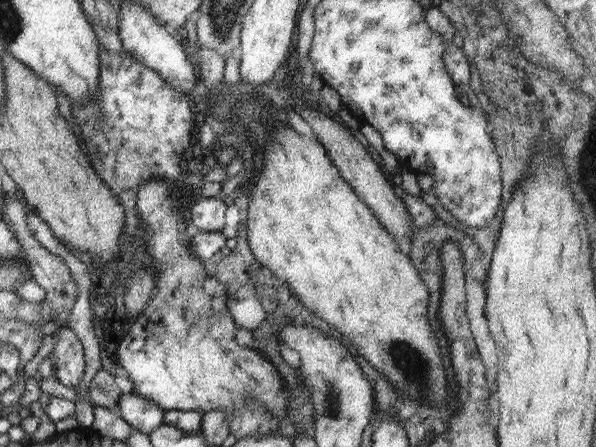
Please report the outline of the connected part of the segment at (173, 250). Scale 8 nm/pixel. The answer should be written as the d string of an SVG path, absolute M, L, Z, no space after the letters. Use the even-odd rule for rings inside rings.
M160 176L160 180L158 181L157 177L151 177L151 179L147 179L143 181L139 187L136 187L136 205L138 206L138 215L140 214L140 218L143 223L143 231L145 238L145 245L148 246L146 250L150 257L156 261L156 265L158 267L152 268L154 273L156 273L156 288L157 294L148 302L148 305L140 313L138 320L134 322L131 330L127 333L124 341L120 343L120 347L118 347L118 361L119 364L126 369L128 372L129 381L132 383L127 390L132 391L139 395L140 397L145 397L150 401L153 401L154 404L159 405L163 410L169 409L177 409L184 411L199 411L201 413L207 412L210 410L222 410L225 411L228 415L232 414L233 411L240 406L243 406L248 400L258 400L270 413L273 419L272 425L274 428L278 428L279 423L281 422L282 417L286 415L286 390L284 390L284 379L278 374L274 364L269 362L263 355L260 355L258 349L254 349L253 347L242 347L238 345L236 341L235 330L237 325L235 325L235 321L231 316L231 313L227 309L227 304L223 305L223 309L213 309L211 307L211 303L213 297L208 295L204 289L204 283L210 279L210 273L204 267L204 263L202 260L195 257L194 250L192 247L192 235L186 228L185 220L183 214L179 211L178 201L175 198L172 198L172 194L170 190L166 187L167 184L164 182L164 178Z

